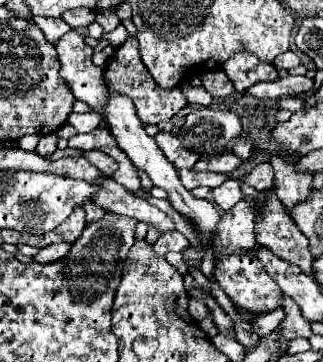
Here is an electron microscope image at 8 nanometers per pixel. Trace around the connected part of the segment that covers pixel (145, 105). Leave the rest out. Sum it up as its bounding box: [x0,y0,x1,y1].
[104,36,186,124]

